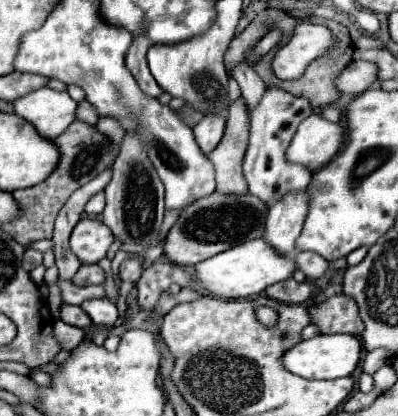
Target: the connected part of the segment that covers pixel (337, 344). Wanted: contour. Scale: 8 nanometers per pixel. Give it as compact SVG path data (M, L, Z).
M318 334L310 340L302 340L290 350L282 354L282 366L302 378L310 380L334 380L342 376L350 376L360 360L362 354L362 344L356 336L350 334Z

